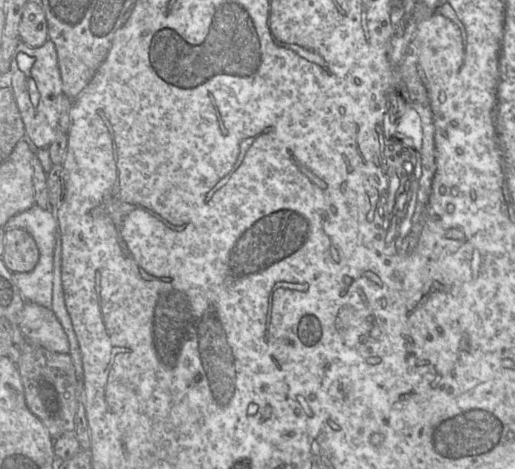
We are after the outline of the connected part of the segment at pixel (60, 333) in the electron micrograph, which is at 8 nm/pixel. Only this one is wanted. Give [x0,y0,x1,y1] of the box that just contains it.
[19,302,69,354]

